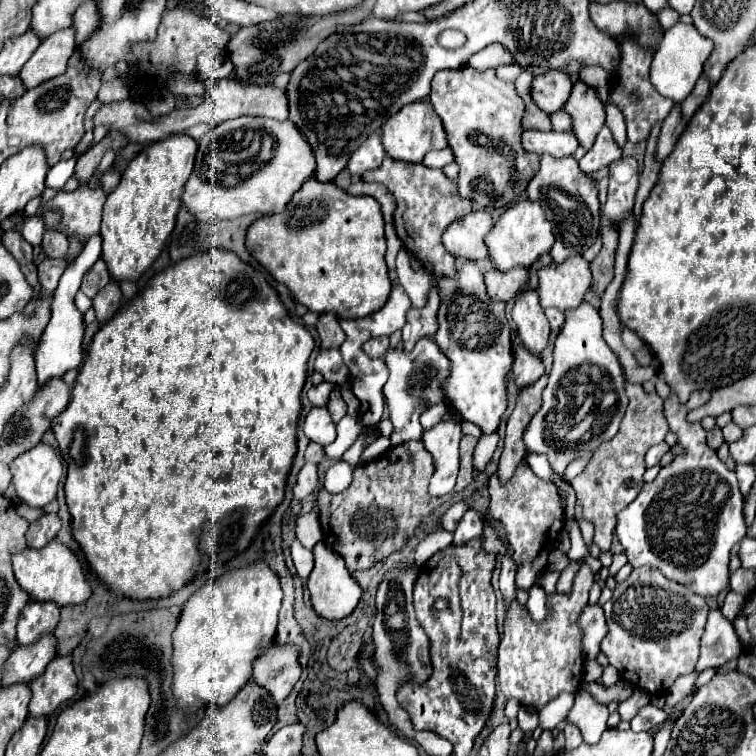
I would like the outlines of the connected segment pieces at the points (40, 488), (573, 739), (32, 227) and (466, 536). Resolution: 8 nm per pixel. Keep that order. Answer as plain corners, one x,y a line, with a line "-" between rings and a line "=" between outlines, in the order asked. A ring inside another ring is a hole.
39,442
35,448
13,460
11,474
17,496
29,506
43,508
57,496
63,464
49,444
=
567,724
563,728
563,734
565,734
565,748
567,750
573,750
573,748
577,748
583,742
581,732
579,732
579,728
575,724
=
25,216
23,224
21,224
21,236
31,242
31,246
39,246
41,244
41,236
45,232
45,224
41,216
=
467,510
463,514
463,518
459,520
459,526
455,530
455,540
453,544
465,544
477,536
481,536
481,528
483,528
483,518
479,512
475,510

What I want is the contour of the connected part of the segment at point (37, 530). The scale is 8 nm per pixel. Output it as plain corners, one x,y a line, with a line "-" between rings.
43,514
39,520
31,522
27,530
27,548
41,548
47,542
55,540
61,528
61,520
57,514

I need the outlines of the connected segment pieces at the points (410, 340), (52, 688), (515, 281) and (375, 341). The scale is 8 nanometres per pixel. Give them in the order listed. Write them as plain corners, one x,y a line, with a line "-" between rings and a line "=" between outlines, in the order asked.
431,288
427,294
427,304
423,308
409,308
409,314
405,316
407,322
403,326
403,340
401,346
405,352
413,350
415,342
419,338
433,338
437,332
437,308
439,308
439,294
437,288
=
71,656
53,658
47,670
35,678
29,688
33,692
29,702
29,716
41,718
53,714
77,692
77,676
71,664
=
515,266
513,270
501,272
497,268
485,272
485,288
493,302
509,302
511,298
519,296
527,284
527,268
=
383,336
383,338
369,338
367,342
365,342
365,346
363,346
363,350
365,350
365,354
369,354
369,356
383,356
385,352
387,352
387,348
389,348
389,338
387,336

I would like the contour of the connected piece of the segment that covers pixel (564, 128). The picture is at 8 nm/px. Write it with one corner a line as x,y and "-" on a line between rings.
557,110
551,114
551,124
553,124
553,130
557,130
557,132
569,132
571,130
571,118
563,110

